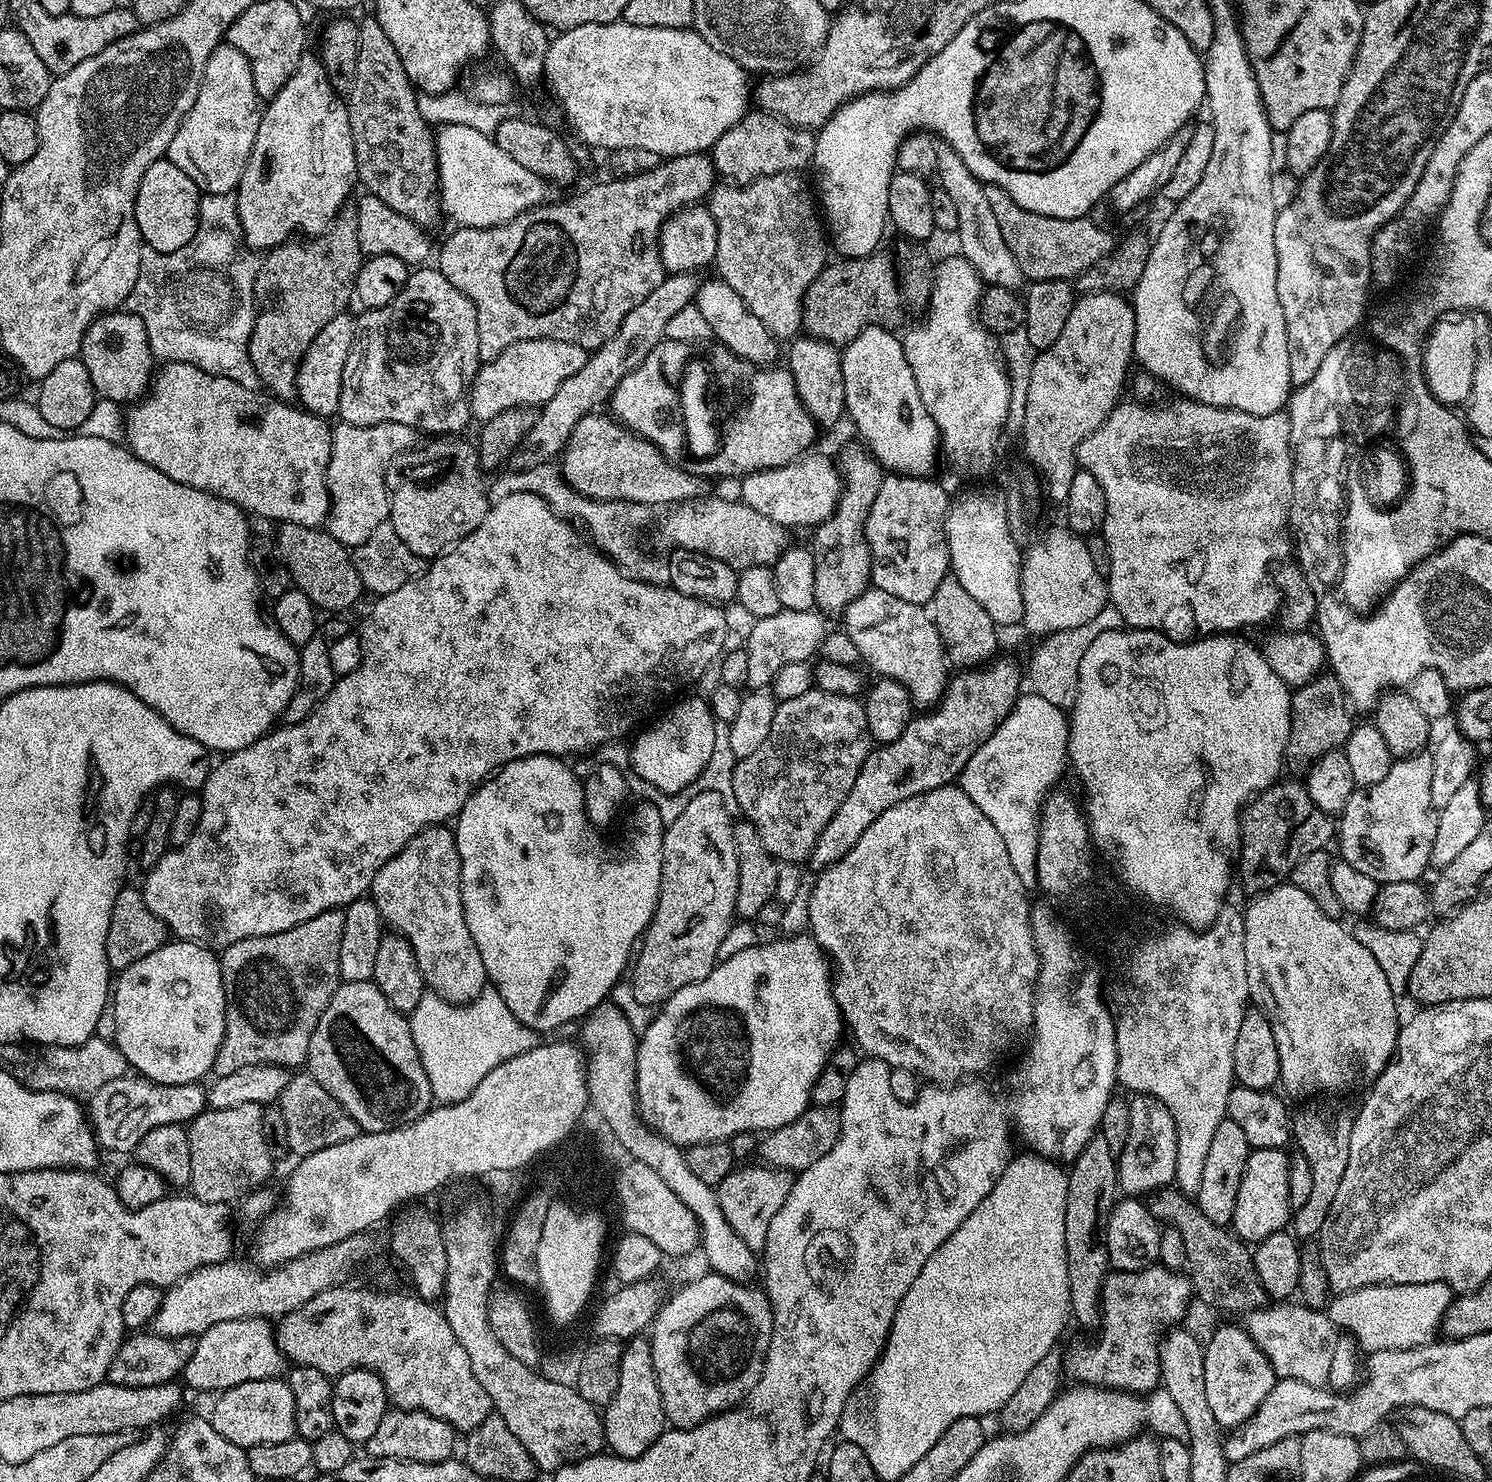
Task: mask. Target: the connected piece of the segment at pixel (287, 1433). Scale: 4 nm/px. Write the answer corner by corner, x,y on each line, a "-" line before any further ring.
283,1379
251,1380
225,1388
215,1397
210,1419
214,1430
227,1441
245,1450
270,1442
286,1442
296,1436
294,1394

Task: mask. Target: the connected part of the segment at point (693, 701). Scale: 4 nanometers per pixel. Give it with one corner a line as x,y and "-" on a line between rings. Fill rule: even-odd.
688,698
680,703
678,703
674,708
670,709
668,713
665,714
664,717
661,718
657,724
649,723
644,733
641,734
640,737
637,738
636,741
632,744
632,768
636,771
636,776
640,780
645,780
646,783
649,784
652,788
657,788
660,792
680,792
684,787
695,785
697,777
701,775
710,765
710,754
714,754
714,750
716,749
716,738
718,735
718,721
716,717
713,715
713,709
711,705
707,705
700,698

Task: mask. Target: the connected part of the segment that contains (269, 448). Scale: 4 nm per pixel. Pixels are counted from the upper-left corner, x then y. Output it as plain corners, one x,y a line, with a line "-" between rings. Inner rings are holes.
168,362
164,368
155,373
150,385
150,391
135,406
129,407
126,412
126,423
124,425
124,436
127,447
142,462
162,470
174,482
182,482
191,488
197,488
203,492
211,492
222,500
234,502
238,507
243,508
245,513
253,517
261,516
264,520
276,520
280,524
297,524
307,528
320,528
328,518
328,463
330,462
330,450
332,449
332,428
329,421
323,416
316,416
312,412
305,412
299,406
283,400
277,400
271,394
263,391
247,388
230,378
222,378
202,370
198,366
190,366
182,362

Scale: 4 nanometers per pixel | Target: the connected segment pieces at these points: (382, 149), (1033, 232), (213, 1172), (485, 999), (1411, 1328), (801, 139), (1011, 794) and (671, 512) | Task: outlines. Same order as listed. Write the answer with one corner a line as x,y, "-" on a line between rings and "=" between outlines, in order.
372,14
361,19
359,25
358,66
354,69
352,89
346,93
359,183
365,184
365,189
386,202
386,206
398,210
398,214
432,230
442,219
433,129
428,129
416,105
417,89
413,88
386,30
378,26
=
984,184
984,189
994,218
1002,229
1002,238
1006,238
1010,254
1014,254
1022,274
1029,281
1075,281
1077,276
1090,270
1099,260
1111,257
1117,247
1117,237
1112,237
1092,218
1050,218
1046,214
1034,214
1034,210
1018,206
1018,202
1014,202
1014,198
1010,198
1010,194
996,184
=
242,1102
242,1106
207,1107
190,1121
191,1195
207,1204
227,1205
235,1196
243,1198
269,1183
274,1162
262,1138
263,1113
261,1105
=
494,990
481,992
469,1004
449,1004
441,996
425,994
408,1016
408,1025
430,1078
433,1101
440,1104
462,1102
494,1066
522,1054
538,1040
537,1033
518,1022
=
1444,1282
1371,1284
1356,1291
1339,1293
1326,1310
1332,1323
1349,1333
1366,1352
1382,1349
1410,1349
1429,1343
1437,1333
1440,1319
1452,1304
1452,1287
=
752,110
737,124
730,126
730,130
726,130
726,134
722,134
718,142
712,145
711,167
717,173
720,171
725,181
738,185
749,184
751,180
779,172
799,173
804,170
800,168
812,164
815,149
816,137
809,129
798,128
787,120
780,119
779,116
773,116
770,112
=
1033,692
1021,693
1007,718
997,726
994,734
990,734
990,738
986,738
986,742
982,742
982,746
978,746
978,750
974,750
970,762
966,762
964,771
958,777
959,787
964,789
970,802
978,800
978,806
982,806
982,810
986,810
986,814
990,814
994,822
1006,822
1006,806
1010,808
1008,822
1012,822
1010,816
1030,818
1034,808
1043,808
1044,799
1059,785
1056,783
1064,768
1066,772
1066,765
1069,763
1068,722
1065,709
1056,707
=
686,500
669,507
660,524
660,536
668,544
677,544
685,553
709,556
728,564
733,570
772,565
790,547
789,529
758,514
750,506
732,500

